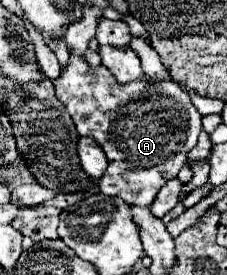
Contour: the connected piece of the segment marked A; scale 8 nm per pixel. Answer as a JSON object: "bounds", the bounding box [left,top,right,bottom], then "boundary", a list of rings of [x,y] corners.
{"bounds":[53,61,201,207],"boundary":[[[69,61],[61,75],[53,81],[57,99],[67,107],[69,115],[75,121],[77,133],[83,137],[91,137],[107,155],[109,167],[99,181],[99,191],[105,195],[117,195],[125,203],[135,207],[151,207],[151,201],[171,177],[175,177],[185,163],[187,151],[191,151],[201,133],[201,115],[191,103],[189,95],[175,83],[153,83],[149,77],[143,81],[131,81],[121,85],[111,77],[105,65],[89,67],[87,61]]]}

